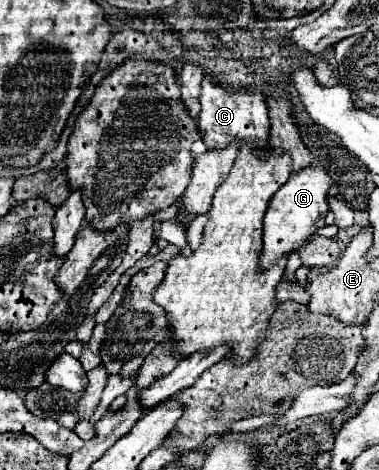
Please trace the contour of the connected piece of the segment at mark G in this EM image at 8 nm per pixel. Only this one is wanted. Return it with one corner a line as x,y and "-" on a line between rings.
309,165
289,177
289,181
273,195
269,201
269,209
263,219
263,253
261,267
273,265
281,255
295,251
303,245
303,239
311,237
319,227
325,225
325,217
329,213
327,193
333,185
331,175
321,165

